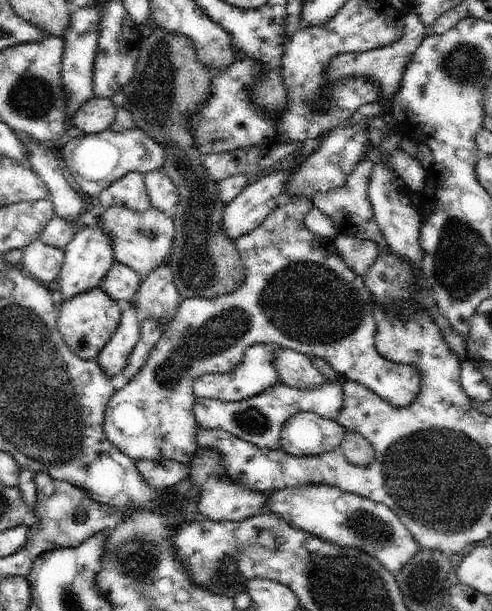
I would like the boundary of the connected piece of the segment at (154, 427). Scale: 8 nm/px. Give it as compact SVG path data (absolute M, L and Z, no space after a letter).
M306 195L284 198L259 227L236 239L235 247L244 263L244 283L229 295L189 298L181 302L176 317L168 323L156 345L150 349L147 365L108 401L104 434L122 453L134 460L173 460L189 465L199 451L196 441L199 426L194 414L197 399L193 394L194 379L204 373L230 373L243 361L246 349L260 343L288 348L309 358L321 357L342 379L361 383L392 406L407 407L416 399L422 385L422 375L411 362L392 362L377 352L375 306L364 277L356 275L346 265L344 257L340 257L336 251L334 240L322 239L304 227L304 217L312 207L310 197Z

